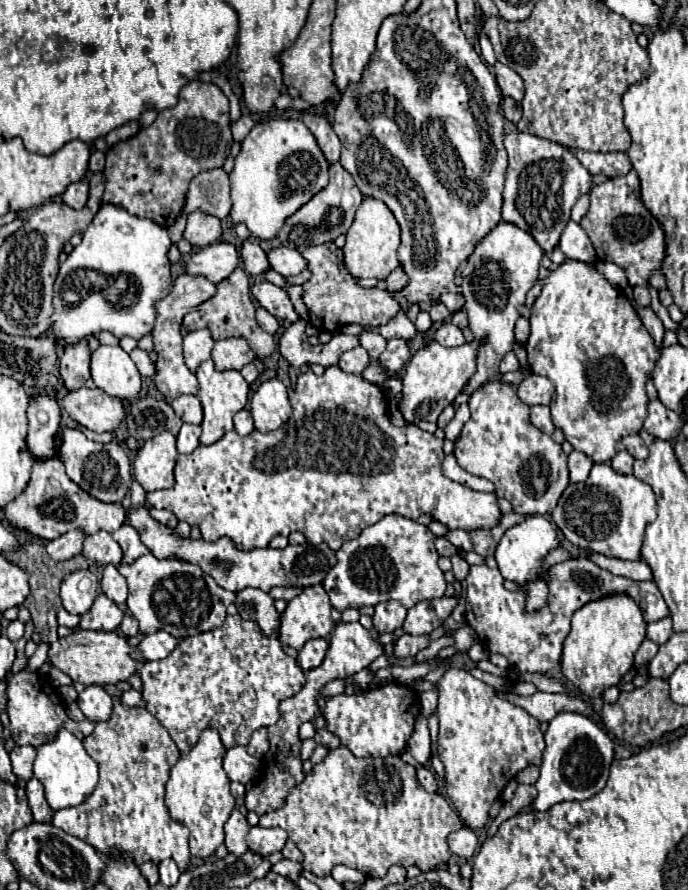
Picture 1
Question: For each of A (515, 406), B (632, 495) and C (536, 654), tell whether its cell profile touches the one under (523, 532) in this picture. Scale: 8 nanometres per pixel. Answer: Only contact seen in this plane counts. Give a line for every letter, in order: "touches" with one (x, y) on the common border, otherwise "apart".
A: touches (537, 514)
B: touches (553, 523)
C: touches (546, 597)

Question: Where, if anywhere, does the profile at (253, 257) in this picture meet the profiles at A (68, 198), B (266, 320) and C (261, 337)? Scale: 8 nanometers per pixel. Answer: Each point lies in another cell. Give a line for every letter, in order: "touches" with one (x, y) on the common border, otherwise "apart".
A: apart
B: apart
C: touches (246, 272)

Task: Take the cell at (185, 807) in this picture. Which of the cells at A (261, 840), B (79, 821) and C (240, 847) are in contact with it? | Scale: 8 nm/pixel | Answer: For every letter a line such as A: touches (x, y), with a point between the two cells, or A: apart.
A: apart
B: touches (169, 812)
C: touches (223, 826)

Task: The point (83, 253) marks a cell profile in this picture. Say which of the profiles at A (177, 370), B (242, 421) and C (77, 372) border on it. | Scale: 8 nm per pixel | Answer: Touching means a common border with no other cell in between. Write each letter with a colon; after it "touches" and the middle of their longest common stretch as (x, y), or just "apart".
A: touches (157, 302)
B: apart
C: touches (73, 343)

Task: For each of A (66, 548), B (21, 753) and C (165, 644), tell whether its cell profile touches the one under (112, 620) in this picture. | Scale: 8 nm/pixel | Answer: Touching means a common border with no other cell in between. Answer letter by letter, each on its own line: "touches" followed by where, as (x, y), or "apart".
A: apart
B: apart
C: apart

